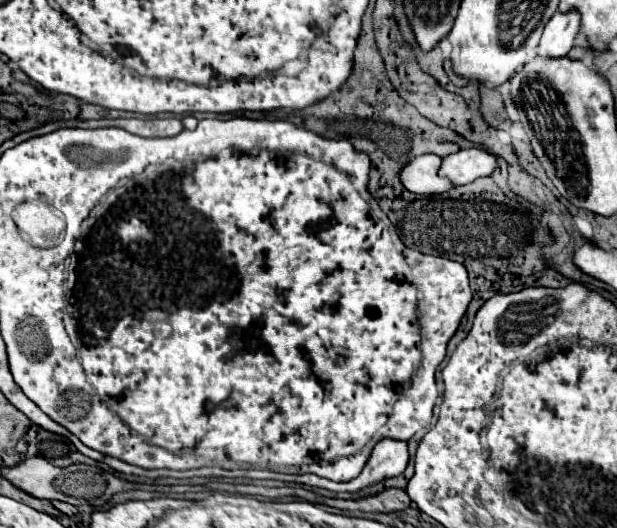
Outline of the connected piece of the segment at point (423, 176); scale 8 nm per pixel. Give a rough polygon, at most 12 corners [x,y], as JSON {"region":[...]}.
{"region":[[435,154],[401,168],[401,184],[413,194],[443,194],[453,186],[437,174]]}

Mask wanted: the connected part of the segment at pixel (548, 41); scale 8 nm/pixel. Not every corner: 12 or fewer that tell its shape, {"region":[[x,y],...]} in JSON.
{"region":[[557,12],[545,26],[537,56],[561,58],[575,46],[579,14]]}

